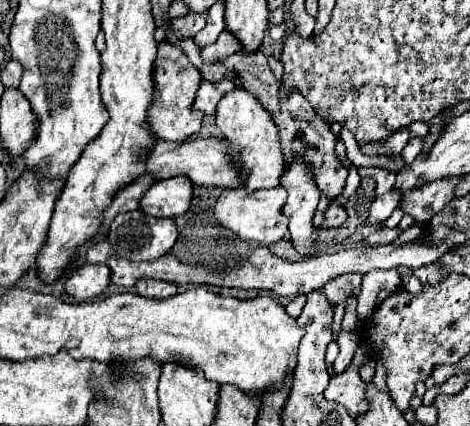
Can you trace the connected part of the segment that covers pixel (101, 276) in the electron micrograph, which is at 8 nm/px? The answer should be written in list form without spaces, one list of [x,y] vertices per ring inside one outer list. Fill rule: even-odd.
[[[85,264],[71,274],[65,284],[65,290],[75,300],[91,300],[105,292],[111,282],[111,270],[105,264]]]

